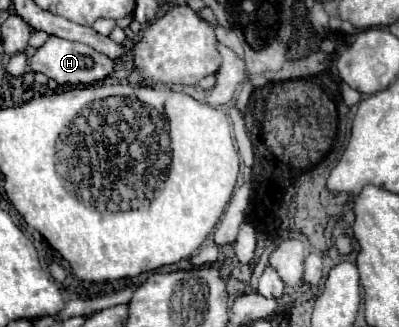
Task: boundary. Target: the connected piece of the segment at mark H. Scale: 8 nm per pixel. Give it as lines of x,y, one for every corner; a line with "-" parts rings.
50,36
46,40
46,44
42,44
36,54
30,58
30,66
34,72
42,72
48,78
56,80
58,84
94,84
106,76
112,74
114,70
114,62
108,56
102,56
100,52
96,52
94,48
90,48
88,44
82,42
70,42
70,40
62,40
56,36

